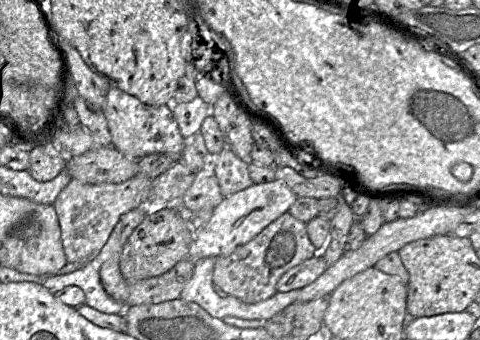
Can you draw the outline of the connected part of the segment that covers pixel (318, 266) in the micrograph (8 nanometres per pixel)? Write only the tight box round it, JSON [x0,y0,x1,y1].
[277,253,327,292]

